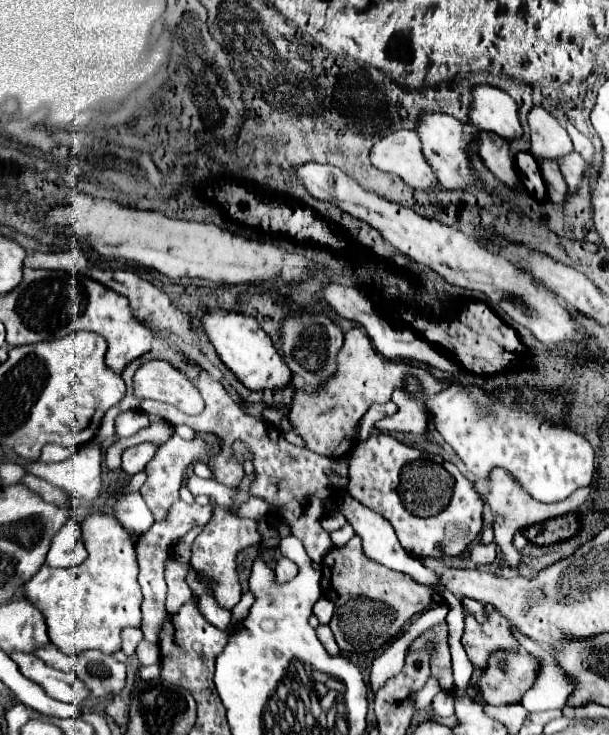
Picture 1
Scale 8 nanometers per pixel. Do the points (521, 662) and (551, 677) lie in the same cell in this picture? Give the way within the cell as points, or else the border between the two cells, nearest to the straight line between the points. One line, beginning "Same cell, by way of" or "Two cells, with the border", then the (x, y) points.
Two cells, with the border (520, 648), (529, 653), (529, 655), (534, 655), (537, 659), (540, 659), (542, 663), (538, 679), (531, 689), (523, 695), (521, 702)

